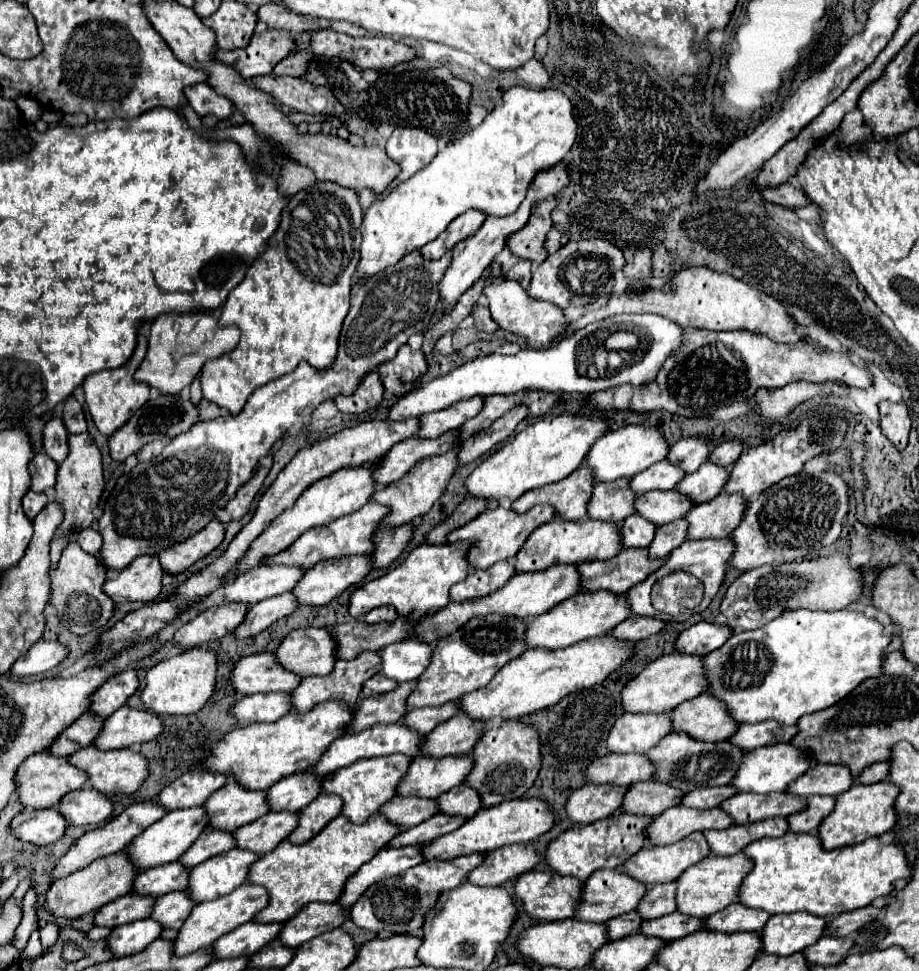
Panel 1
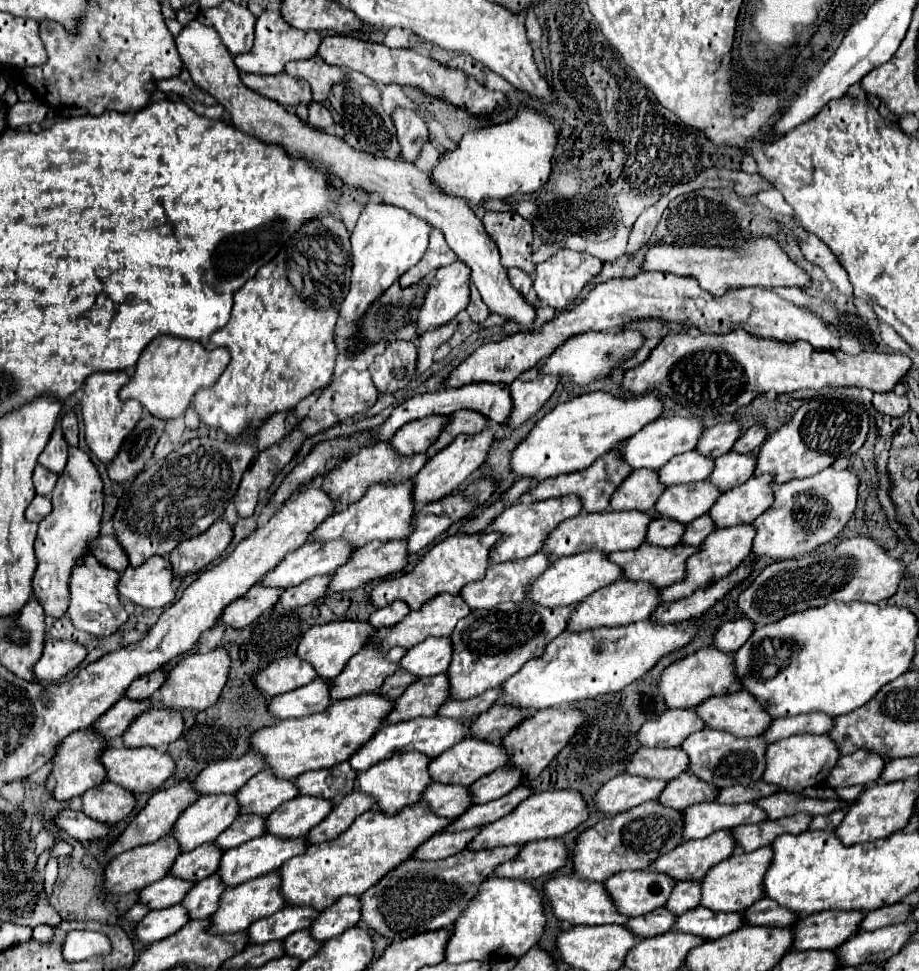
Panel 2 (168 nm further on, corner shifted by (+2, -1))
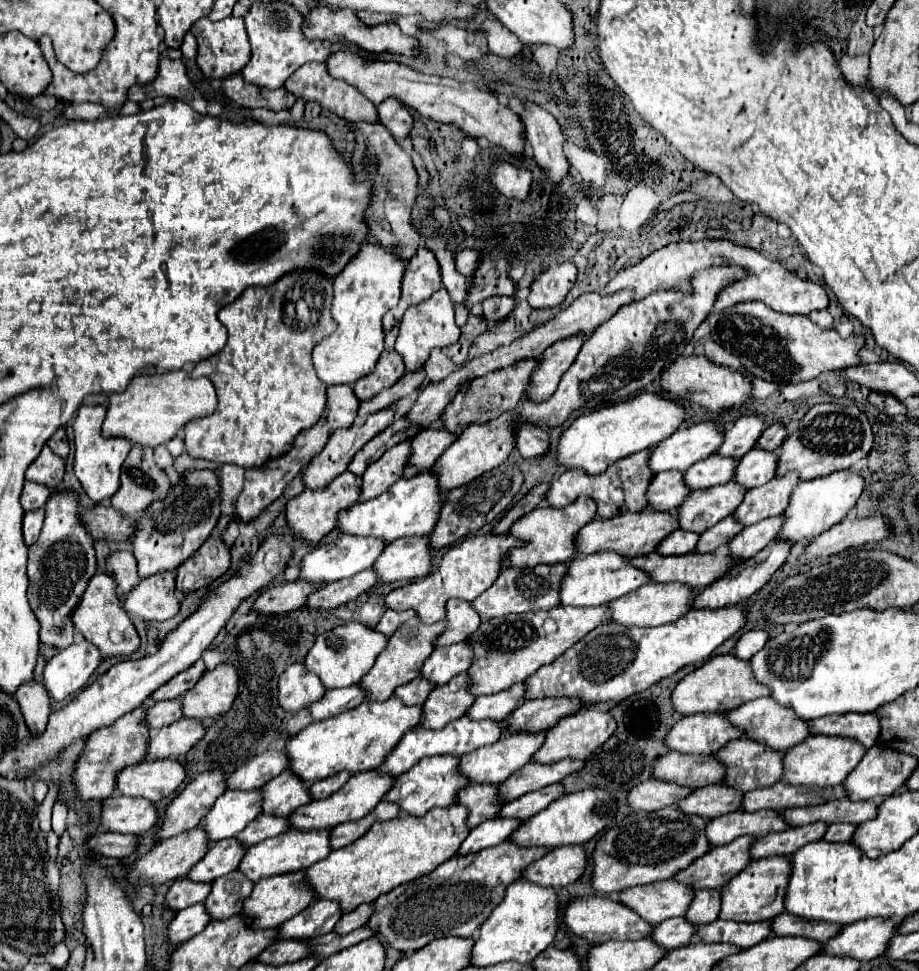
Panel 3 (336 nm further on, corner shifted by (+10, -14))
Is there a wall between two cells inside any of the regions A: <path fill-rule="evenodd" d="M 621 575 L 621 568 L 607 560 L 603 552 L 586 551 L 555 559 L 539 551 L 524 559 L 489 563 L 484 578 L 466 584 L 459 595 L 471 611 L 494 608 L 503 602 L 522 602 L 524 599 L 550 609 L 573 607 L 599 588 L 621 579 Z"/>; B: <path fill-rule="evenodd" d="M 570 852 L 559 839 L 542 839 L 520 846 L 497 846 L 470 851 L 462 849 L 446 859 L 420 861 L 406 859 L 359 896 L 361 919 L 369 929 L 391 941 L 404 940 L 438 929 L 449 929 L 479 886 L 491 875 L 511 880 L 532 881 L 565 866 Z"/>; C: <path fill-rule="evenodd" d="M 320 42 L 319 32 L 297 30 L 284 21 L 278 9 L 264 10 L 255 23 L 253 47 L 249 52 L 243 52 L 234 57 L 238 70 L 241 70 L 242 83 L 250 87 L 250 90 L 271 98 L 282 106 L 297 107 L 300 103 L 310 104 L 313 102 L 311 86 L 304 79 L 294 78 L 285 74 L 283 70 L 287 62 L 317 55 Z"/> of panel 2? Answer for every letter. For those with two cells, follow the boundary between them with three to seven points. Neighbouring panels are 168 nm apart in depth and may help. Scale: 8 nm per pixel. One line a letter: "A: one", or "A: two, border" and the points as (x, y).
A: two, border (552, 558), (545, 570), (526, 587), (524, 593), (527, 598)
B: two, border (520, 847), (511, 858), (503, 861), (492, 872), (493, 874)
C: two, border (283, 71), (275, 74), (241, 72)

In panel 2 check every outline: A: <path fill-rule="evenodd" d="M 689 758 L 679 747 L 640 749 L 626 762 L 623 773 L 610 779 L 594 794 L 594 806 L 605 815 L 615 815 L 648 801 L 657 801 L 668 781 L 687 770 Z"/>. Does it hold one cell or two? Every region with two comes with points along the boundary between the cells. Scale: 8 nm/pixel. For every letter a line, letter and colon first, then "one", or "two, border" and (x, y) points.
A: two, border (623, 773), (663, 779), (666, 782)

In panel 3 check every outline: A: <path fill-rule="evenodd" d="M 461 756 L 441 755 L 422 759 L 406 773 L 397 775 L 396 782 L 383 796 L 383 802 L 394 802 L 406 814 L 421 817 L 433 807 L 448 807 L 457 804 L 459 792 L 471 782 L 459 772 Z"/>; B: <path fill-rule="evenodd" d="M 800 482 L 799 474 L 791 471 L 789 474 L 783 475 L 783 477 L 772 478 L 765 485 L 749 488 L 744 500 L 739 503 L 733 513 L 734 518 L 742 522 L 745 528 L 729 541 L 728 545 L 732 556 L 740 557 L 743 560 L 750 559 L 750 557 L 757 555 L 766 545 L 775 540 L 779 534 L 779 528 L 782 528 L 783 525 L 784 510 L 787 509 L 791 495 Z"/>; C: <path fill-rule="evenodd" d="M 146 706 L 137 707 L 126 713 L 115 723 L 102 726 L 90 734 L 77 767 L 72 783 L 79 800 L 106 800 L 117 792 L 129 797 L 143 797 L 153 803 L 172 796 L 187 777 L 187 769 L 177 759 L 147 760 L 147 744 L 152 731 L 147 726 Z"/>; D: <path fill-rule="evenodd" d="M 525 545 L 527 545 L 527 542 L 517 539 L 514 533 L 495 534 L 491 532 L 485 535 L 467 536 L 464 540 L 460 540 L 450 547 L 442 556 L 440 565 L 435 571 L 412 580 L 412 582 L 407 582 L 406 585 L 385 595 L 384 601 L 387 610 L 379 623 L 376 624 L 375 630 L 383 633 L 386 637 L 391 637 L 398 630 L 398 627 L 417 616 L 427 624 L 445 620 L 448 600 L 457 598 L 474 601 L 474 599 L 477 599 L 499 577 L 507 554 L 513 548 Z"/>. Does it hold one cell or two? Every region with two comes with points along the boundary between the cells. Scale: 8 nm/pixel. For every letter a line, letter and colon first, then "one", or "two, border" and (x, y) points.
A: one
B: two, border (782, 514), (762, 518), (745, 526)
C: two, border (146, 759), (126, 766), (117, 775), (115, 782), (117, 791)
D: two, border (387, 608), (397, 610), (412, 608), (417, 615)

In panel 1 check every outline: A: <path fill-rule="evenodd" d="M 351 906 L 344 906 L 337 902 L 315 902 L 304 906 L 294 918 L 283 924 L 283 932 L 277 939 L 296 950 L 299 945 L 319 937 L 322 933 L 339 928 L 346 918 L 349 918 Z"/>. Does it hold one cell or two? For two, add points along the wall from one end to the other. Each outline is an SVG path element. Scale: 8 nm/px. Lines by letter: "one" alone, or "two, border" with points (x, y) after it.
A: one

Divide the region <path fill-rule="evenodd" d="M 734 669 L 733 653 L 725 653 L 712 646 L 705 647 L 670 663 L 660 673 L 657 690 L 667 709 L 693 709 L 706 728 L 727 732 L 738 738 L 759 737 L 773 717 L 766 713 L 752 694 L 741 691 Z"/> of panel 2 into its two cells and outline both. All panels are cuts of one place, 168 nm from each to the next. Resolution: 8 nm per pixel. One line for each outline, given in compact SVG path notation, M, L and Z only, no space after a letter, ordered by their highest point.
M716 648L699 649L678 659L660 673L657 690L667 709L694 709L711 696L721 696L741 691L741 684L735 679L733 653L725 653Z
M749 692L711 696L693 709L704 726L732 734L738 738L759 737L772 722L773 717Z

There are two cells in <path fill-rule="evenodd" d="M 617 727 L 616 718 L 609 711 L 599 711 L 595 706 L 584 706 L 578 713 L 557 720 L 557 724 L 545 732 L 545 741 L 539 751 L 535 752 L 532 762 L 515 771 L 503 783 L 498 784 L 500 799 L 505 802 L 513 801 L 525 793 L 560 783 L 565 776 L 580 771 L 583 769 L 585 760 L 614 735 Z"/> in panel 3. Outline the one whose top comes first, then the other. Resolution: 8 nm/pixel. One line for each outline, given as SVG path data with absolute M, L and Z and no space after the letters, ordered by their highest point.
M584 706L578 713L557 720L557 724L545 732L545 741L539 751L535 752L532 762L550 765L564 759L586 760L614 735L617 727L616 718L609 711L599 711L595 706Z
M564 759L550 765L530 762L503 783L498 784L502 801L510 802L518 797L560 783L565 776L583 769L585 760Z

